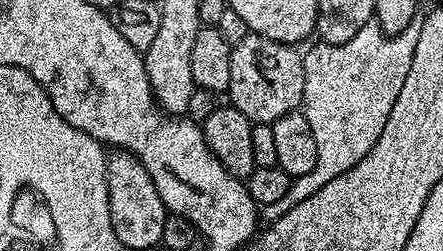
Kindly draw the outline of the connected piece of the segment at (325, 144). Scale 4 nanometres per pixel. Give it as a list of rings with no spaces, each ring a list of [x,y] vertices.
[[[414,19],[403,31],[388,34],[382,31],[380,25],[370,23],[363,31],[355,34],[355,39],[347,39],[342,45],[327,45],[316,43],[309,50],[304,50],[305,82],[303,83],[303,99],[301,109],[307,123],[311,123],[311,131],[315,135],[317,162],[307,175],[299,175],[289,182],[289,190],[283,199],[276,203],[260,206],[259,217],[268,223],[287,215],[291,207],[303,203],[303,199],[311,199],[319,187],[327,187],[333,179],[351,171],[361,159],[366,157],[375,147],[379,135],[383,135],[383,127],[387,127],[387,115],[391,115],[391,107],[395,107],[395,99],[399,99],[399,91],[403,91],[403,83],[407,80],[407,71],[411,71],[411,59],[415,59],[415,43],[419,43],[421,21]]]

